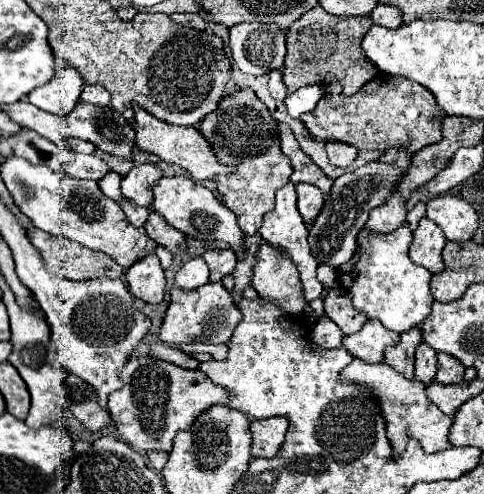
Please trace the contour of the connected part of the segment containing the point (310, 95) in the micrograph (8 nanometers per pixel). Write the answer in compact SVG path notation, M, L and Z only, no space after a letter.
M303 86L297 92L289 94L285 98L285 106L291 118L299 118L301 114L313 110L317 106L317 102L323 98L323 86Z

